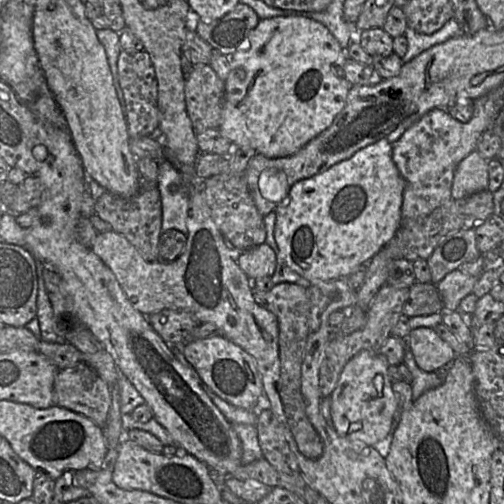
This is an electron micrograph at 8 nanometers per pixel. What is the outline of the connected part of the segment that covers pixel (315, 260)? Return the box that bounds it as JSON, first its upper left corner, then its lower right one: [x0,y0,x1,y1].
[275,139,405,282]

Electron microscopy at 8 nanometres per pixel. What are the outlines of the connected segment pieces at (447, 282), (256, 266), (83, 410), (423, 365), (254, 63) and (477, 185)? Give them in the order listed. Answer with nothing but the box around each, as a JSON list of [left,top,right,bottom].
[[437,270,478,311],[237,242,276,280],[54,364,111,425],[407,327,456,372],[218,15,351,158],[451,149,488,199]]

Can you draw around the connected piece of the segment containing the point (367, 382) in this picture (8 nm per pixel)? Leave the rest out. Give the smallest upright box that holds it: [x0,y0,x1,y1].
[330,350,397,446]

